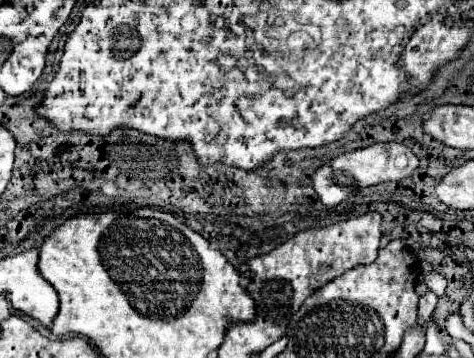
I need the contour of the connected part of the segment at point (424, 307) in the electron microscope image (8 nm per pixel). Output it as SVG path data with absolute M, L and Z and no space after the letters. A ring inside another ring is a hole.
M427 291L427 293L423 293L423 295L419 297L419 319L421 319L421 325L427 323L429 315L431 315L433 309L435 309L435 305L437 305L437 295L435 295L435 293Z

